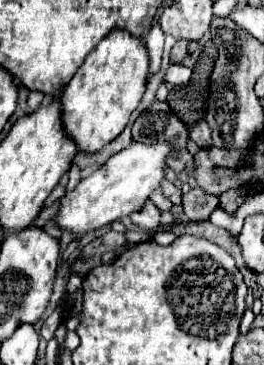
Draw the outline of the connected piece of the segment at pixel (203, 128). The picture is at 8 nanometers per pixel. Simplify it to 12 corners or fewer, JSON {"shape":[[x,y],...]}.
{"shape":[[204,120],[188,128],[188,136],[200,146],[210,148],[210,128]]}

